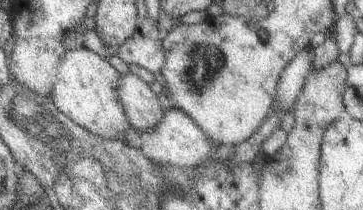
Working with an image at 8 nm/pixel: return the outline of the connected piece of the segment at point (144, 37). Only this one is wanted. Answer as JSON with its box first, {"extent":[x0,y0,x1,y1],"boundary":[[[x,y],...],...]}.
{"extent":[119,18,167,73],"boundary":[[[140,18],[140,30],[119,48],[119,57],[128,64],[140,65],[153,73],[162,73],[167,62],[164,41],[160,40],[158,22]]]}

